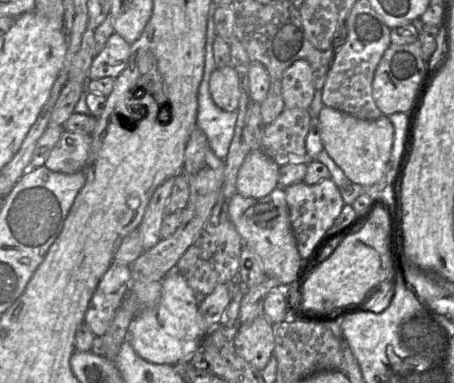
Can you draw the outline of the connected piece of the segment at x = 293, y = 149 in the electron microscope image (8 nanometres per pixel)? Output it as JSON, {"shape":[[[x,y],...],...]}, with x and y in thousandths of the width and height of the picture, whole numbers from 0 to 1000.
{"shape":[[[626,282],[595,324],[584,326],[573,392],[617,436],[683,415],[674,397],[674,358],[685,300],[678,285]]]}

